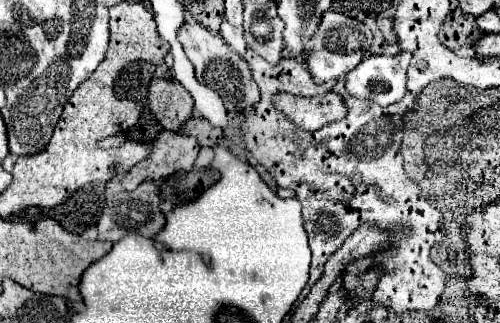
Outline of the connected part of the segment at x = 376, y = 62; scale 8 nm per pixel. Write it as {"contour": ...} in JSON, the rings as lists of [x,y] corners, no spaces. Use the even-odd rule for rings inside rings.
{"contour":[[[408,52],[398,56],[366,56],[346,76],[346,90],[354,98],[368,98],[380,106],[390,106],[406,94]]]}

